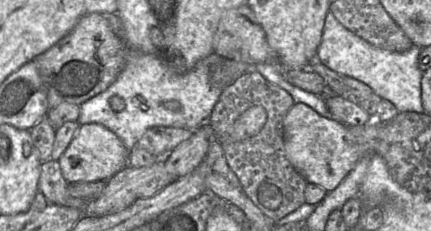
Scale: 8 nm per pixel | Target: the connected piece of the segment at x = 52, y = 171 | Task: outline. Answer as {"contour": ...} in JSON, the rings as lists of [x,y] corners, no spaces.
{"contour":[[[48,159],[40,165],[39,190],[51,204],[85,210],[91,200],[73,197],[68,192],[68,182],[64,179],[58,160]]]}

